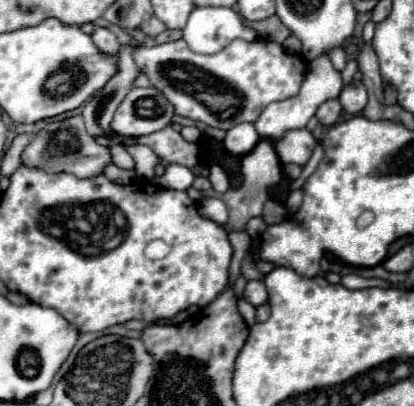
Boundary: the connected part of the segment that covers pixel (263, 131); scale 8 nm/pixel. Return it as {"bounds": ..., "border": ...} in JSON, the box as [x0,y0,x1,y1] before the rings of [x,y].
{"bounds":[254,55,342,141],"border":[[[328,55],[316,57],[316,59],[310,61],[310,71],[308,71],[308,77],[306,77],[306,81],[304,81],[304,85],[300,89],[300,95],[268,105],[264,109],[264,113],[260,115],[260,119],[254,123],[254,127],[256,127],[256,131],[260,133],[262,139],[268,137],[270,141],[280,141],[280,137],[284,137],[284,133],[288,133],[292,129],[304,129],[308,119],[316,113],[316,109],[324,101],[338,97],[340,89],[342,89],[342,77],[332,65],[328,65]]]}

